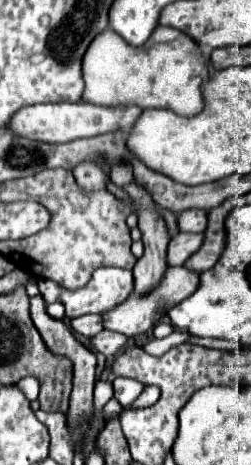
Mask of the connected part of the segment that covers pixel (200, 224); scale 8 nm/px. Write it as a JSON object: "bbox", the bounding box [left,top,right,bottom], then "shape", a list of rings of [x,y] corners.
{"bbox":[176,209,206,233],"shape":[[[202,209],[182,211],[180,215],[176,215],[176,223],[178,223],[178,231],[202,233],[206,227],[206,211],[202,211]]]}

